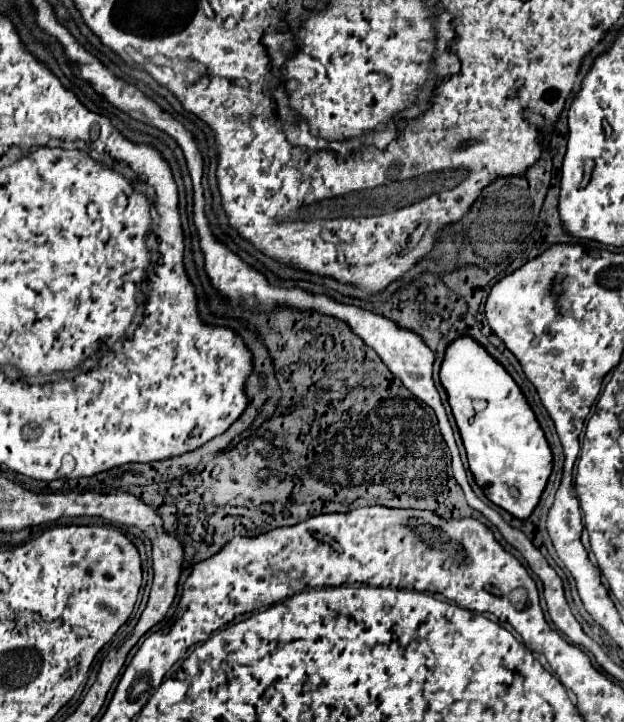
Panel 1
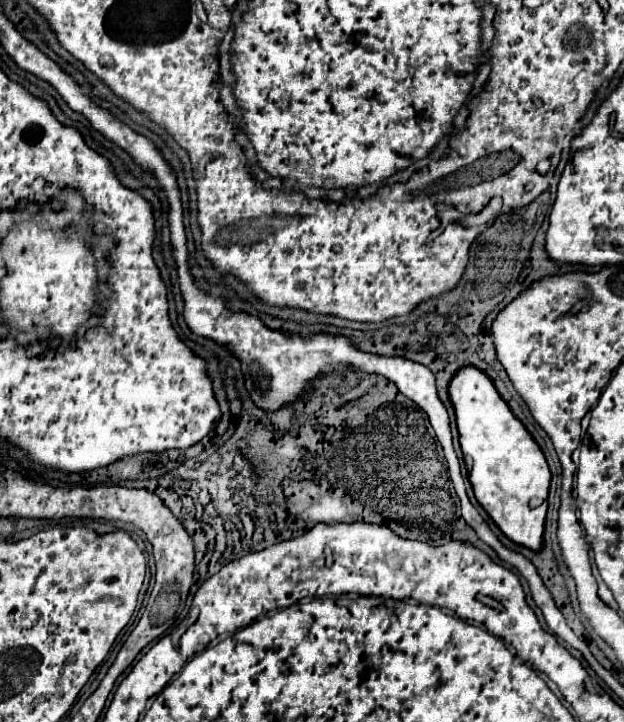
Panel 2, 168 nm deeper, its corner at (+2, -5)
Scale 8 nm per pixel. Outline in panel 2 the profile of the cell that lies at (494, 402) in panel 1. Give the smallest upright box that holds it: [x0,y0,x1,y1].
[448,366,550,550]

